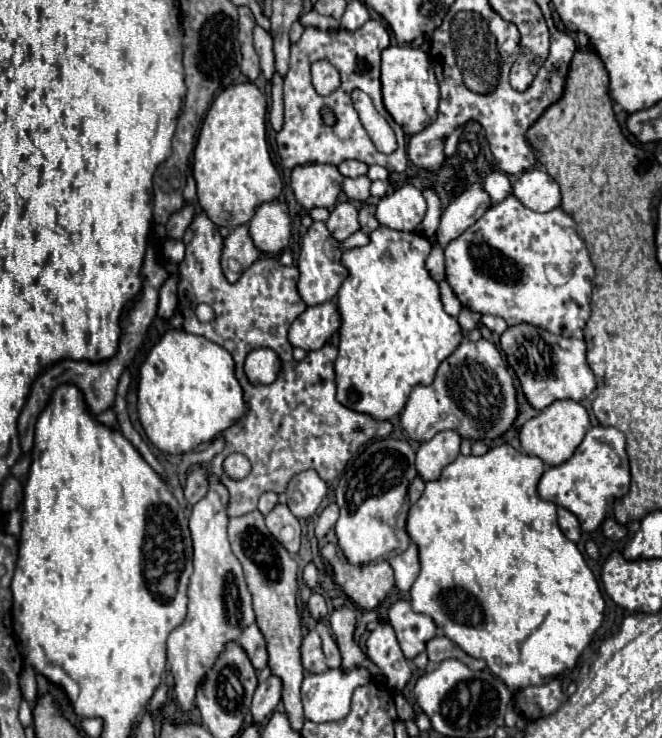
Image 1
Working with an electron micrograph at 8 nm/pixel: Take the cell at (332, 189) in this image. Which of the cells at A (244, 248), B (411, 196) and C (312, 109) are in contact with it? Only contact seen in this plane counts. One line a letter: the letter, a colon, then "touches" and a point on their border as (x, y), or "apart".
A: apart
B: apart
C: touches (315, 161)

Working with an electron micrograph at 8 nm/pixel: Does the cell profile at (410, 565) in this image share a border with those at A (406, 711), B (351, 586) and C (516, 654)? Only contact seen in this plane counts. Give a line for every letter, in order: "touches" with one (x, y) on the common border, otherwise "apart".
A: apart
B: touches (393, 573)
C: touches (418, 564)

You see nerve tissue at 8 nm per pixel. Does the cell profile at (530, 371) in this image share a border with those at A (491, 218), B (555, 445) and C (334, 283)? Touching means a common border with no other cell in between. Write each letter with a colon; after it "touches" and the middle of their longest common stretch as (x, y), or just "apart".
A: touches (542, 327)
B: touches (558, 399)
C: apart

